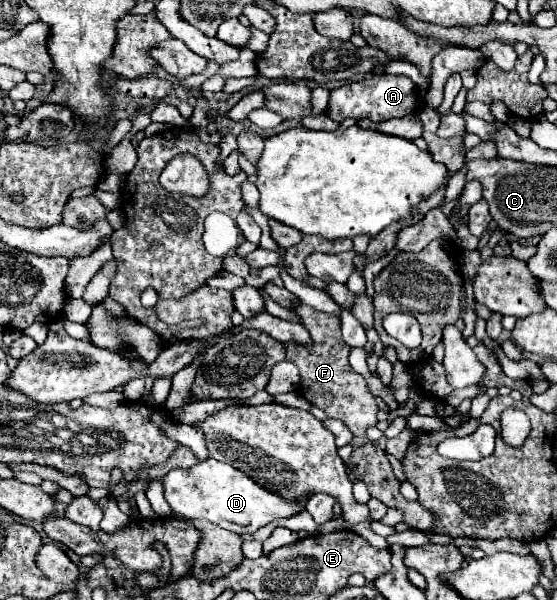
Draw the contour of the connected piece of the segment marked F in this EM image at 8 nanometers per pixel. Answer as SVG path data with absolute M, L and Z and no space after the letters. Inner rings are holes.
M305 303L293 309L296 315L301 317L305 329L311 333L313 347L303 347L303 345L287 345L287 359L293 361L299 371L301 371L301 393L307 401L311 401L315 407L323 409L327 417L335 417L343 421L353 435L365 435L369 427L377 425L377 401L367 389L367 383L361 375L357 375L347 357L349 357L349 347L345 345L341 337L341 325L339 319L327 313L321 313Z

